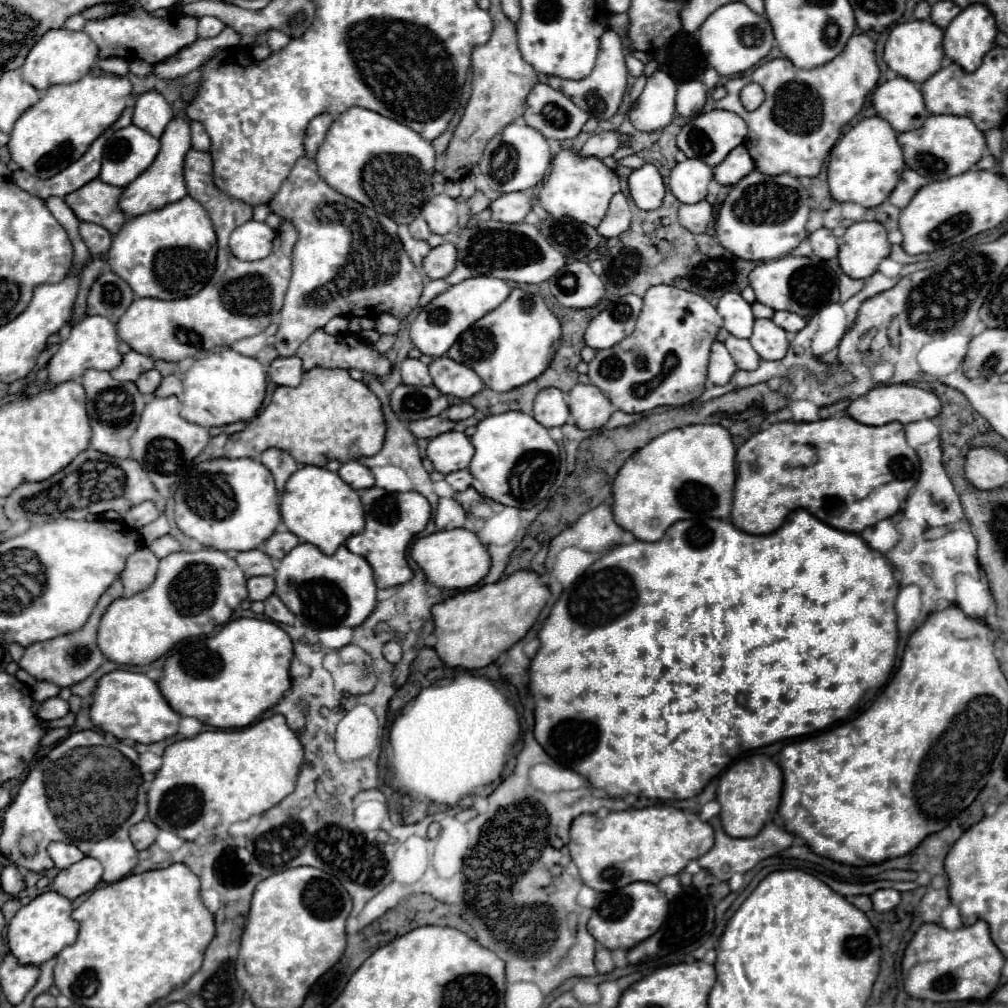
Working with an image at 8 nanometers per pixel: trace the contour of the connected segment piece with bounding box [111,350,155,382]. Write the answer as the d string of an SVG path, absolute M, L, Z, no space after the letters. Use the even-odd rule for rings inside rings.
M129 350L125 356L123 356L123 362L117 370L113 370L113 378L117 380L131 380L135 382L143 372L147 370L153 370L155 368L155 360L151 356L145 356L145 354L139 354L135 350Z

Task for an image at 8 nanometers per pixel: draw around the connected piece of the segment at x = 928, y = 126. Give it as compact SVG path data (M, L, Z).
M929 116L917 130L899 134L899 146L905 154L907 168L925 176L927 180L945 180L971 170L985 154L985 134L977 130L971 118L965 116Z

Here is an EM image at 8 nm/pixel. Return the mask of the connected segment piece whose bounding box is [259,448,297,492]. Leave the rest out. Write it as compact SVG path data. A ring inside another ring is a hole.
M267 448L267 450L259 456L259 462L261 462L263 466L267 466L269 472L273 474L275 486L277 486L279 492L283 492L285 482L287 482L289 476L297 470L297 462L295 462L285 450L279 450L279 448Z

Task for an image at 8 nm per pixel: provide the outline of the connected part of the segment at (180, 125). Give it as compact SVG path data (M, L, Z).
M173 116L171 122L167 124L161 140L161 150L157 154L157 158L153 160L153 164L141 174L137 176L123 192L123 196L119 198L119 206L125 214L129 216L139 216L145 214L149 210L159 210L171 202L181 200L183 196L187 196L187 188L185 188L185 178L183 178L183 162L185 162L185 154L191 148L191 128L189 122L181 116Z

